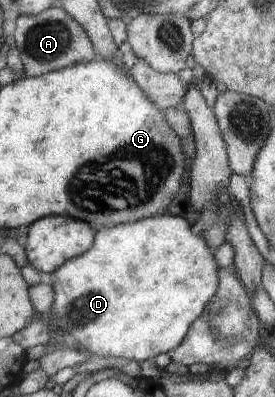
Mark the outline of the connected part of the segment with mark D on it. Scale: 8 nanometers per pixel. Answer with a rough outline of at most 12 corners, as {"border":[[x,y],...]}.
{"border":[[163,214],[52,273],[55,326],[94,357],[177,348],[217,290]]}

